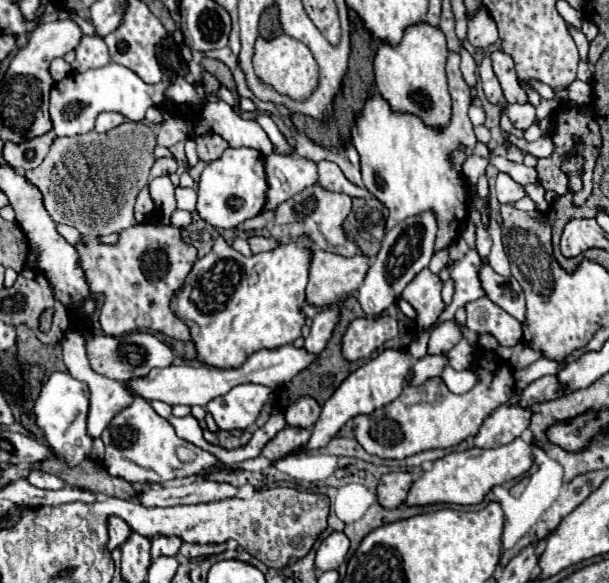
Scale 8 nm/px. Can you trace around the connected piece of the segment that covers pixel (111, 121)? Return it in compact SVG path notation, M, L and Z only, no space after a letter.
M101 113L101 115L97 117L95 131L97 131L97 133L107 133L109 129L119 127L123 121L125 121L125 117L123 117L121 113Z

